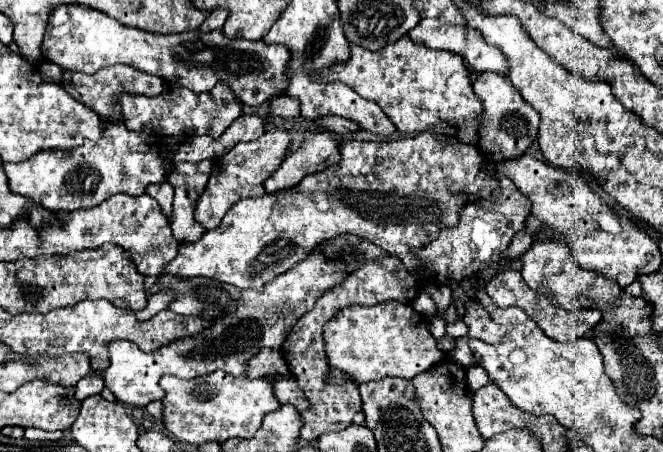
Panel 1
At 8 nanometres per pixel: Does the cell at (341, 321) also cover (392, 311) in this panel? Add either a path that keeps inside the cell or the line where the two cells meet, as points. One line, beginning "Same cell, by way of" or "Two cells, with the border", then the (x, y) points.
Same cell, by way of (348, 333), (387, 316)

